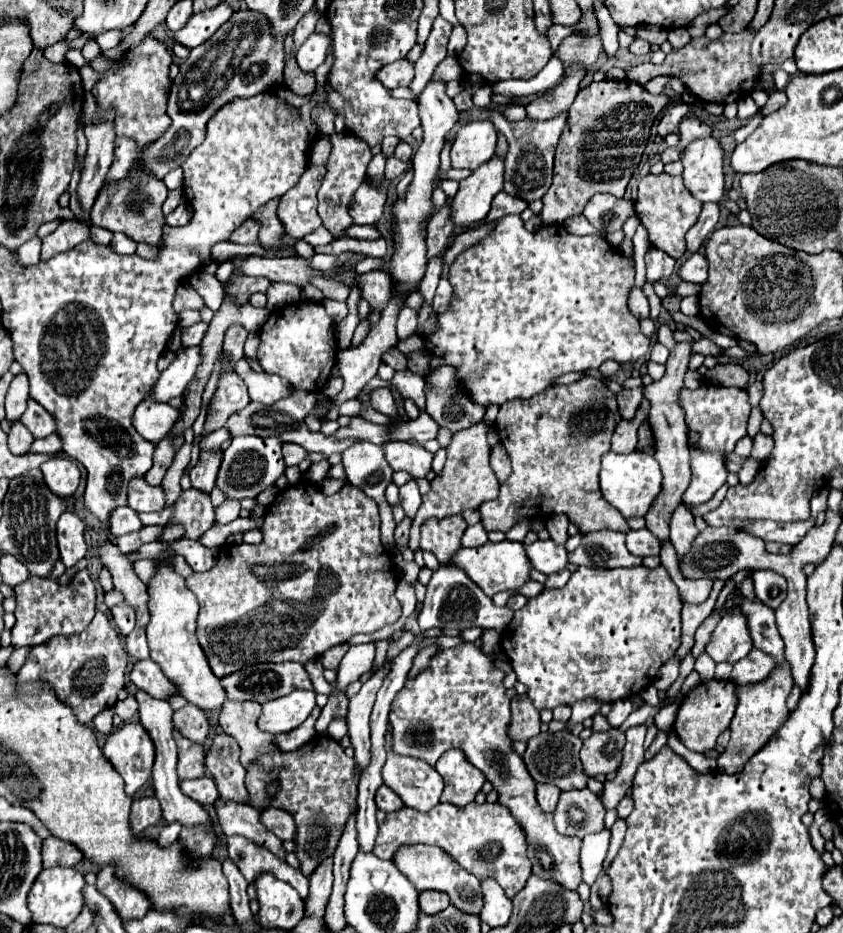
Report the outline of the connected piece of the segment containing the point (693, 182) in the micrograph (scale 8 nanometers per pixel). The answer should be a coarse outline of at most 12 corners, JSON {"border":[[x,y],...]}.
{"border":[[692,140],[680,154],[684,184],[700,202],[724,198],[724,150]]}

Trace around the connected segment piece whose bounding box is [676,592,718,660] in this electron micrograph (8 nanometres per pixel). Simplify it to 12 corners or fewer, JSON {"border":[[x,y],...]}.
{"border":[[716,598],[682,610],[682,642],[676,656],[682,660],[694,646],[694,632],[714,610]]}

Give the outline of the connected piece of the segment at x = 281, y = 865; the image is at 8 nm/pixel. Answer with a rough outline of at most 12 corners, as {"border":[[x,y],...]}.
{"border":[[242,836],[228,838],[228,856],[248,882],[260,872],[308,898],[308,878],[270,850]]}

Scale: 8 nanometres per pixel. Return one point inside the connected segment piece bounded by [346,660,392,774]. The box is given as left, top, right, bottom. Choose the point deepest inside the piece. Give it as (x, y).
(359, 710)

